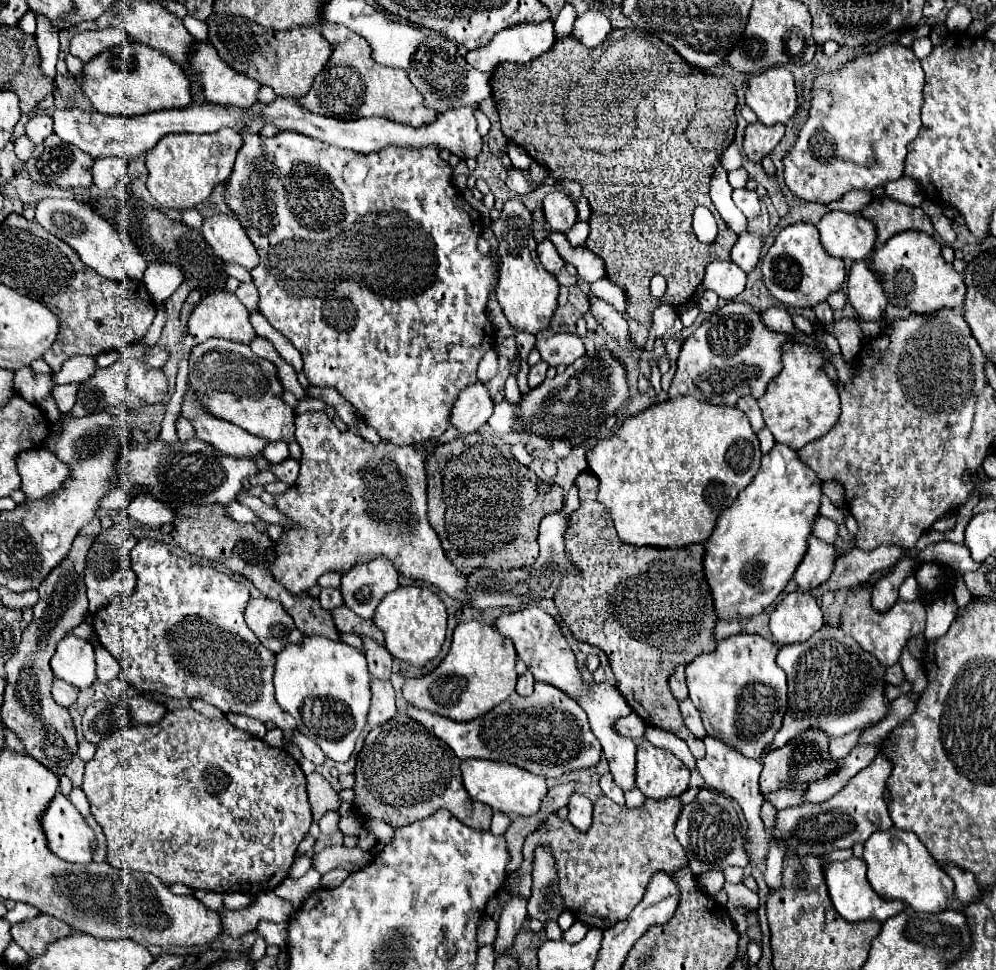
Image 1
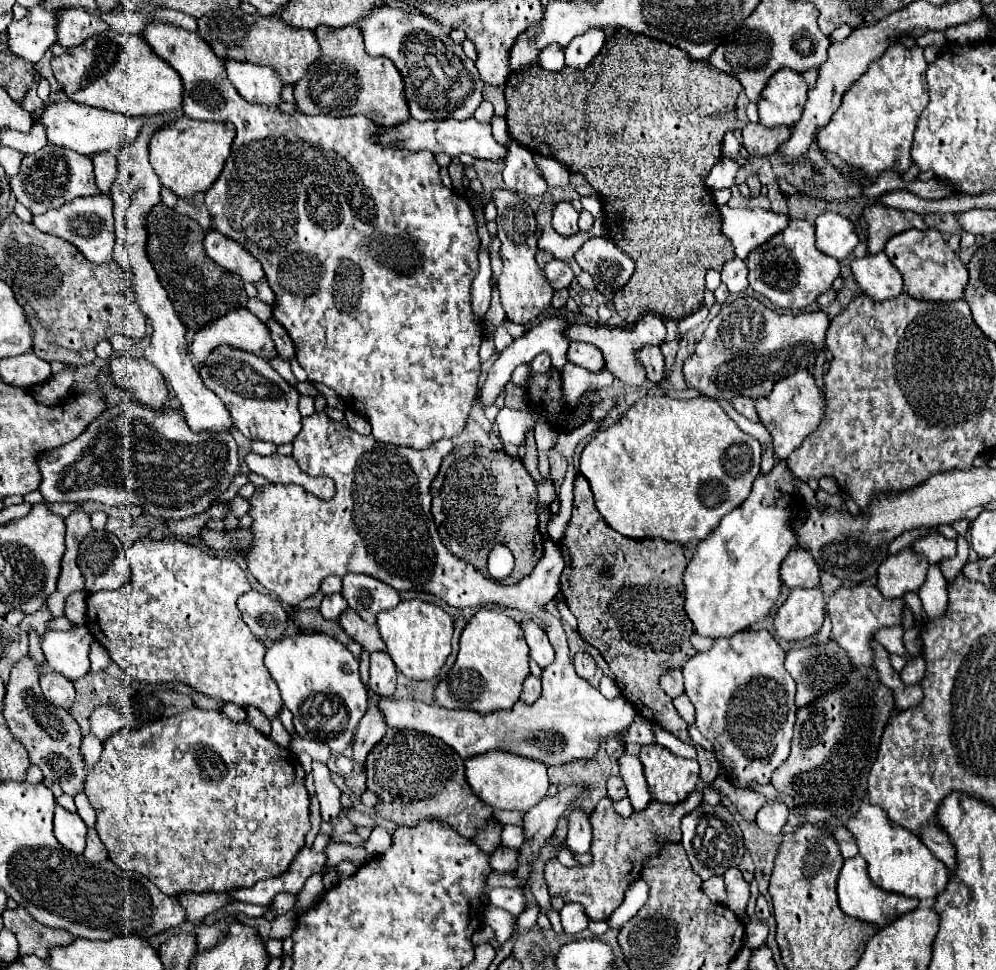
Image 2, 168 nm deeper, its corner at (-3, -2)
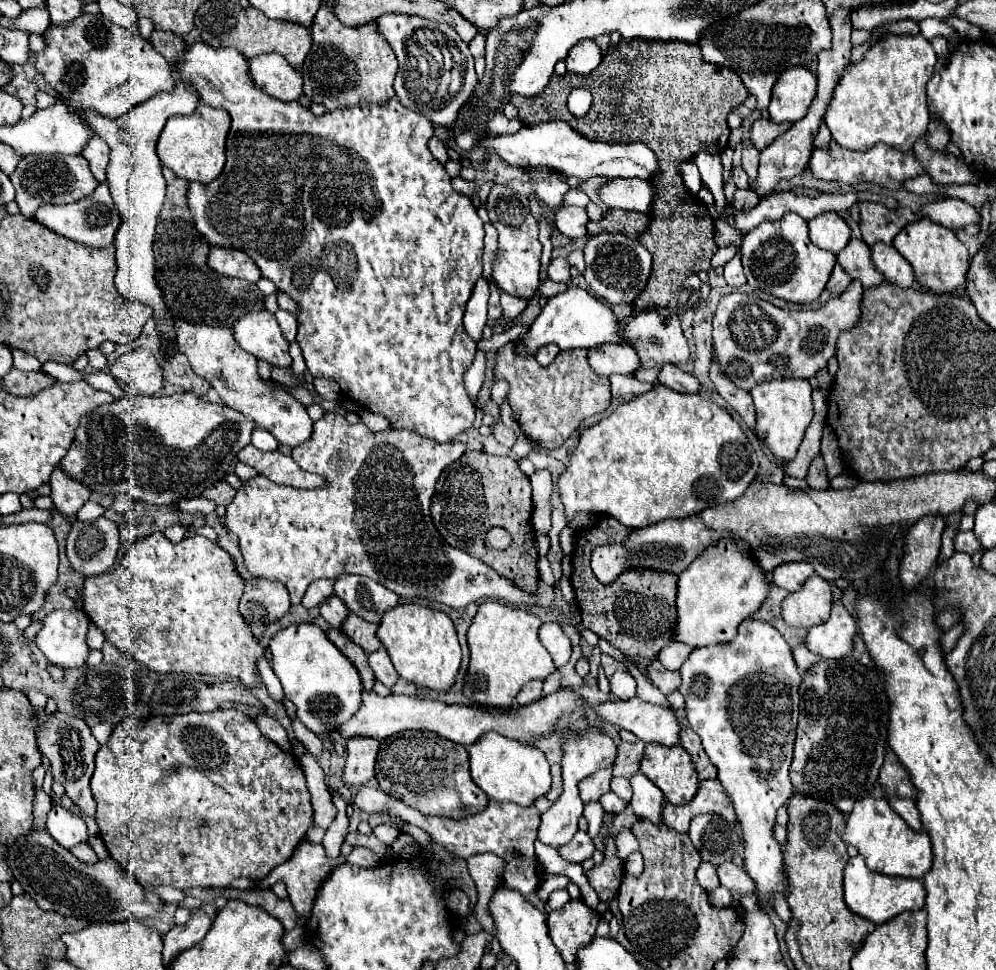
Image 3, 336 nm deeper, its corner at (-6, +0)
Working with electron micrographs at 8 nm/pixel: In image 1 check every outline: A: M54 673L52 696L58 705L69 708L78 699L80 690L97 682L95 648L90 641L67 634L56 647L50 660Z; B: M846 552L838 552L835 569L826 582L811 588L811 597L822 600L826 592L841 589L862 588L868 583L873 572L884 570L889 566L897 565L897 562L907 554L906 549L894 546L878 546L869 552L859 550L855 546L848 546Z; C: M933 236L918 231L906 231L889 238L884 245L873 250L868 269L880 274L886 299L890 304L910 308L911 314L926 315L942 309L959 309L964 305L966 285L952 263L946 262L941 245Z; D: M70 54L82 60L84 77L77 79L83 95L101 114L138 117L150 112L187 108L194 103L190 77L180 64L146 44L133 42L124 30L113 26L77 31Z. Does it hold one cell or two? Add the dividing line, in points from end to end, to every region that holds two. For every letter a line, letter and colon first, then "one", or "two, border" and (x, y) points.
A: two, border (54, 677), (72, 683), (80, 689)
B: one
C: one
D: two, border (129, 40), (105, 49), (92, 60), (83, 63)

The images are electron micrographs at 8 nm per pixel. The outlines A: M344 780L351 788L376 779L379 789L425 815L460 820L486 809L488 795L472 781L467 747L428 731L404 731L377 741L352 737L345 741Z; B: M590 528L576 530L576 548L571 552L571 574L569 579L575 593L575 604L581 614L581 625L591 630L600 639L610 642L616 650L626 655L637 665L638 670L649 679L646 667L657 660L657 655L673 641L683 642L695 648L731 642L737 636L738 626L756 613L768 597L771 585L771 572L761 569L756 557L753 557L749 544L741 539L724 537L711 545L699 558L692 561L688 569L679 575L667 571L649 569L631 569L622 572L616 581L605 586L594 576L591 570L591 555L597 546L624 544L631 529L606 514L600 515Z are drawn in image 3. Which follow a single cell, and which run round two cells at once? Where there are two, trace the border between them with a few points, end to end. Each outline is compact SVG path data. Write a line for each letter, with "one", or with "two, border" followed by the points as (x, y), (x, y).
A: two, border (381, 741), (374, 762), (375, 778)
B: two, border (678, 575), (675, 596), (676, 622), (672, 630), (673, 640)

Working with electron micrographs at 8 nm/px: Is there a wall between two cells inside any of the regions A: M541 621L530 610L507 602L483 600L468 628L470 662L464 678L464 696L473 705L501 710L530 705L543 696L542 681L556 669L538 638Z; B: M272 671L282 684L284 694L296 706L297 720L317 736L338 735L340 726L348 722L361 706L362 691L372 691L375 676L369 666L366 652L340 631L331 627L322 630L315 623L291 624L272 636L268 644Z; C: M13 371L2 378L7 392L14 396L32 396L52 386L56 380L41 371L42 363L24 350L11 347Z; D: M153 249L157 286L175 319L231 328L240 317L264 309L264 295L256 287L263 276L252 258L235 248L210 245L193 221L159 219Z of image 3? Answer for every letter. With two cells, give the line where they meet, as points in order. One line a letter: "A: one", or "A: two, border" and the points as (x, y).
A: two, border (541, 681), (539, 679), (528, 681), (517, 692), (514, 698), (516, 705)
B: two, border (325, 632), (327, 638), (355, 667), (364, 690)
C: two, border (13, 369), (27, 370), (40, 371)
D: two, border (211, 245), (206, 261), (213, 269), (224, 276), (242, 278), (255, 283)

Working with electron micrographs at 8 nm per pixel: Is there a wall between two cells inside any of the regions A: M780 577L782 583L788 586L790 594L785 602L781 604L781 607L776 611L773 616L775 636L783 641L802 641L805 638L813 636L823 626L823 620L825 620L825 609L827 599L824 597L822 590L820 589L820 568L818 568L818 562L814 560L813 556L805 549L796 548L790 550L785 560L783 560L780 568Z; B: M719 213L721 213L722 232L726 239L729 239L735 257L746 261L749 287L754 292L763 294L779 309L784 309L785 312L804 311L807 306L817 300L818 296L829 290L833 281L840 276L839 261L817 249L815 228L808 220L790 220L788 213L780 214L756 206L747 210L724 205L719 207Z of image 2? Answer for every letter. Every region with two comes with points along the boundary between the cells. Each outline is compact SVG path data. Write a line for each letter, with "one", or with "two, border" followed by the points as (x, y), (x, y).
A: two, border (819, 587), (796, 587), (790, 589)
B: two, border (790, 220), (780, 231), (752, 249), (745, 256), (746, 260)

